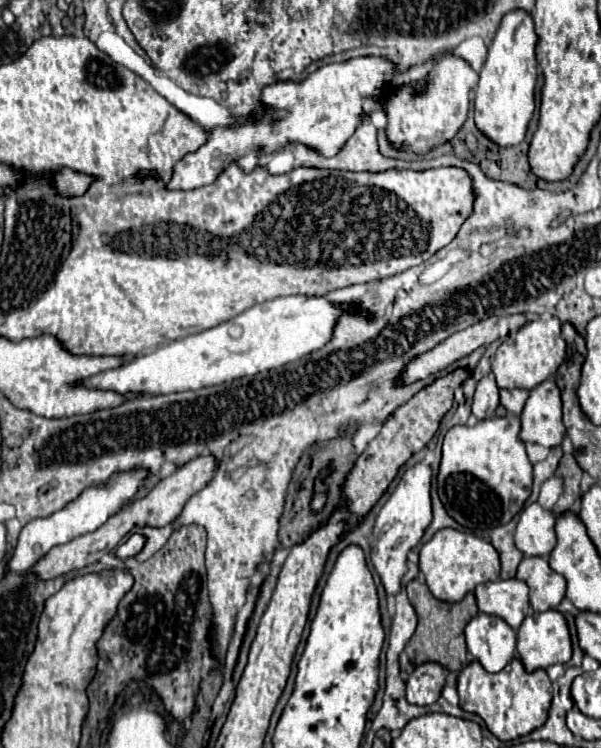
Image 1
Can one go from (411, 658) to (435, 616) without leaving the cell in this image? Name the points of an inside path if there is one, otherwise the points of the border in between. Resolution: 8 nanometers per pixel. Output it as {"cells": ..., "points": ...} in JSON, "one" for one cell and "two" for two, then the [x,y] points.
{"cells":"one","points":[[419,637]]}

